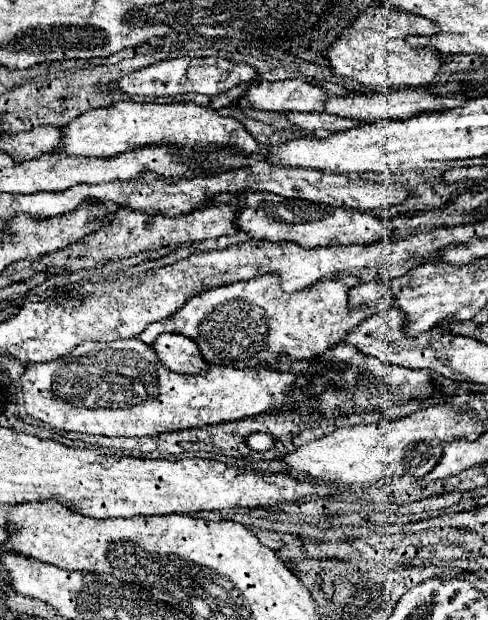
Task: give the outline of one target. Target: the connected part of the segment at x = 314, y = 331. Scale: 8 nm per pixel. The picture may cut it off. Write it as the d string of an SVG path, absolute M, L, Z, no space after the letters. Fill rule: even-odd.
M257 276L241 284L215 288L215 292L205 292L205 296L197 296L197 300L189 300L177 316L149 324L139 338L145 344L153 344L161 332L177 332L197 342L205 364L247 370L267 362L281 372L289 372L293 362L323 356L327 350L341 344L361 320L385 310L385 304L369 304L369 308L349 312L347 292L355 282L357 278L321 280L315 286L285 294L277 276Z

